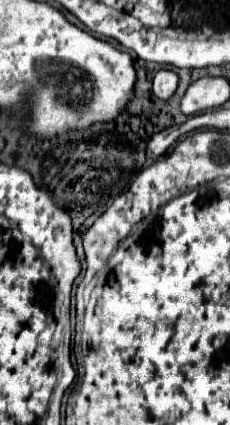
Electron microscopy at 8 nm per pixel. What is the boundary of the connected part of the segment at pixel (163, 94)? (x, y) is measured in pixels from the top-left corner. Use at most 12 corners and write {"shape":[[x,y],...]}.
{"shape":[[159,70],[153,78],[153,94],[167,100],[175,94],[179,76]]}

